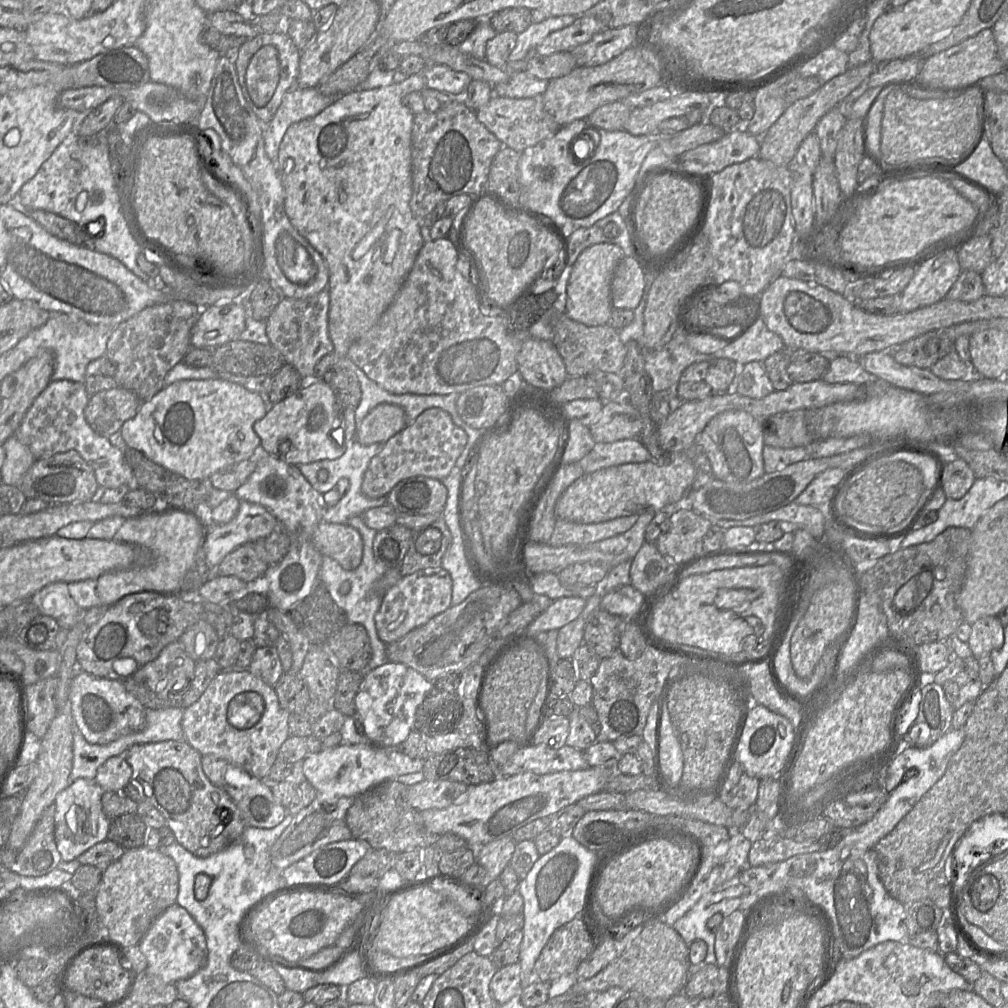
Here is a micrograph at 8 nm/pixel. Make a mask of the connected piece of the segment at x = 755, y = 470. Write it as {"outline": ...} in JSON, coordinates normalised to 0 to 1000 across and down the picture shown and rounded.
{"outline":[[[734,407],[707,414],[690,434],[689,443],[701,453],[709,474],[721,479],[742,479],[757,472],[757,444],[757,417]]]}

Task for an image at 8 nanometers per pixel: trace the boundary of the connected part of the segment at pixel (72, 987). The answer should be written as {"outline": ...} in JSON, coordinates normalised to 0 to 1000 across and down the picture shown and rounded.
{"outline":[[[93,940],[83,944],[69,960],[65,977],[68,983],[104,993],[120,989],[128,967],[116,947],[107,940]]]}

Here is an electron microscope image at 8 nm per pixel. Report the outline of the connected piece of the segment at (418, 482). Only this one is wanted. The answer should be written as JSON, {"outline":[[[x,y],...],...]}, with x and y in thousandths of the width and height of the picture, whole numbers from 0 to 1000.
{"outline":[[[410,472],[397,477],[384,490],[384,500],[394,508],[425,511],[438,510],[444,486],[438,476],[423,472]]]}

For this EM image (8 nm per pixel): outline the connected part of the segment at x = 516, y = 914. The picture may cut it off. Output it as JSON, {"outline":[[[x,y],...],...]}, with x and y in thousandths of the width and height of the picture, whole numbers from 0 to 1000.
{"outline":[[[514,883],[495,896],[493,905],[497,910],[492,921],[495,938],[505,928],[519,921],[519,891]]]}

